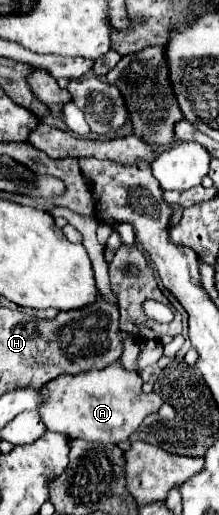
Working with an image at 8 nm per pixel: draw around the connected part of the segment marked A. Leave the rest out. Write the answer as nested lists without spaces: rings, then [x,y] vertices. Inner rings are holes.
[[[120,361],[102,371],[94,369],[75,376],[62,375],[40,389],[48,397],[38,410],[47,430],[96,443],[126,441],[140,427],[144,417],[157,412],[164,403],[154,392],[142,393],[140,375],[122,369]]]

